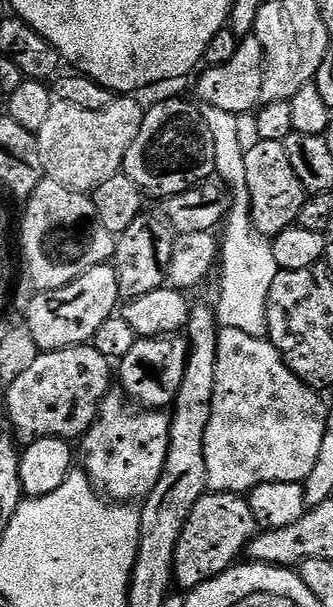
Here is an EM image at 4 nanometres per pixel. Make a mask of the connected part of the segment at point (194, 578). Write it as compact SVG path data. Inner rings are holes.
M207 491L200 502L192 506L192 514L180 534L180 542L176 542L173 583L182 590L199 588L221 572L227 572L241 557L238 555L249 549L250 539L257 536L259 531L260 521L245 495Z

